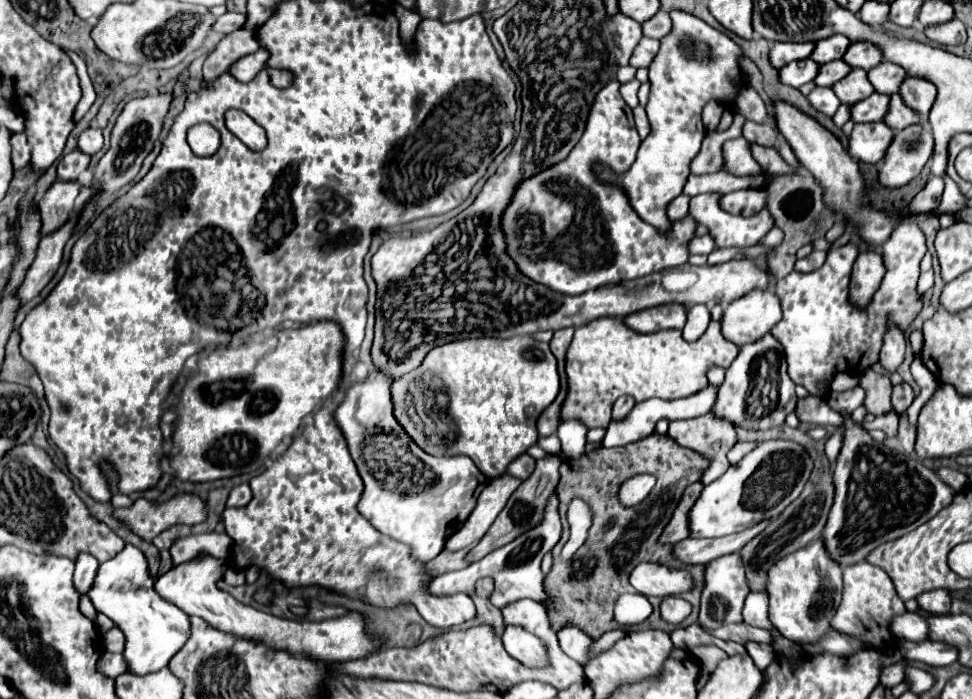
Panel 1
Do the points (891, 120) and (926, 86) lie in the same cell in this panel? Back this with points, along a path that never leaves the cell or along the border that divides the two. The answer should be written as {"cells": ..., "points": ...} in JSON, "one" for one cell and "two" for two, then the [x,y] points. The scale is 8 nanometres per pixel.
{"cells":"two","points":[[899,93],[904,102],[912,110],[921,114],[925,121]]}

